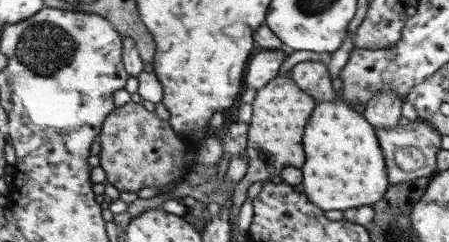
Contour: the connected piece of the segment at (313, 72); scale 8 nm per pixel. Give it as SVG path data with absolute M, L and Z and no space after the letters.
M304 61L294 65L292 79L304 93L311 95L316 101L344 100L341 91L335 92L328 68L318 61Z

